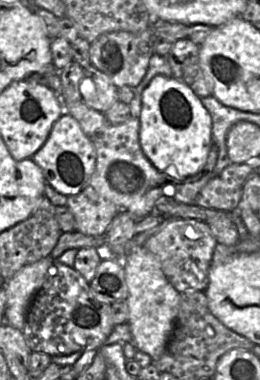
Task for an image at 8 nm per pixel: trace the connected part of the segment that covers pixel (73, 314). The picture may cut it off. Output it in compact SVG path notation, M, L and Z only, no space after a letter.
M55 261L31 302L22 333L32 352L55 356L98 350L114 326L111 304L98 300L89 282L77 270Z

